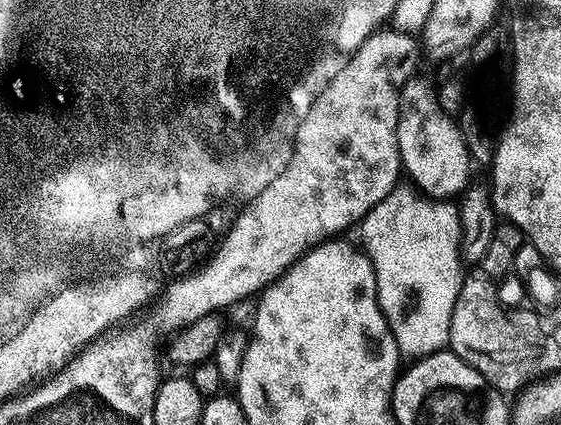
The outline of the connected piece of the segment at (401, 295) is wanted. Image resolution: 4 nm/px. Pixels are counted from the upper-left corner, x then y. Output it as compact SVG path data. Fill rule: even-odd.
M396 185L385 198L363 216L357 232L363 238L362 250L371 258L379 307L397 341L400 356L408 360L424 359L450 344L449 325L453 321L453 305L461 293L465 278L465 263L460 256L462 227L459 208L454 202L428 197L414 186Z

